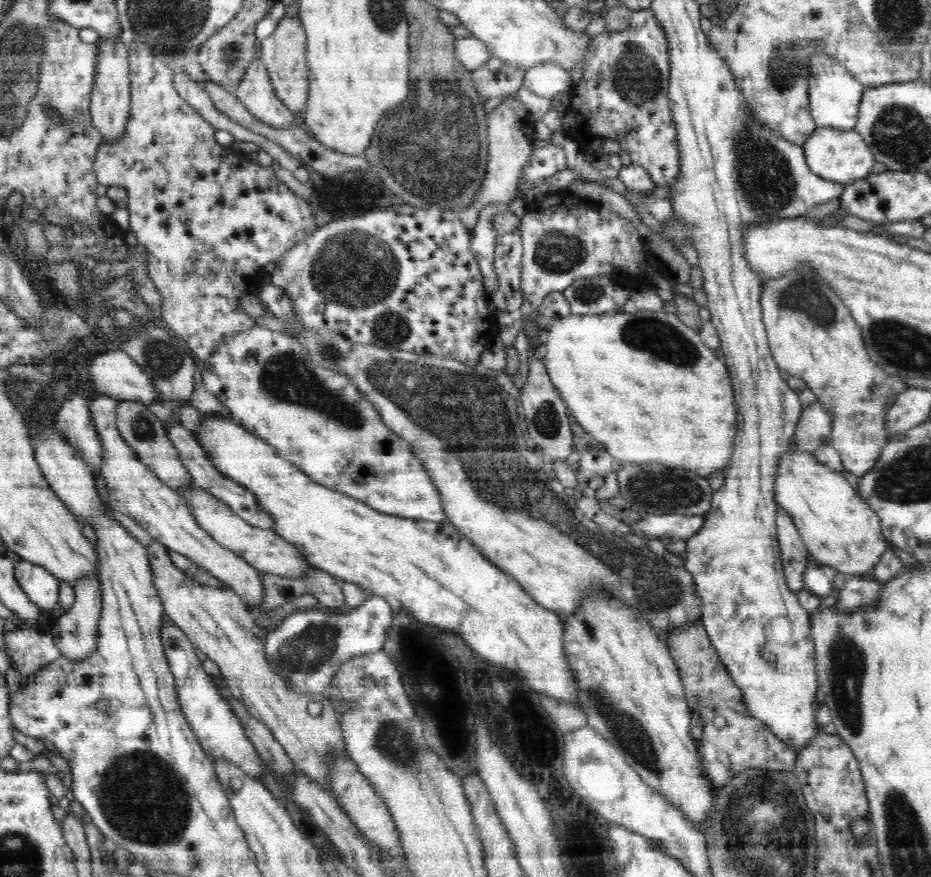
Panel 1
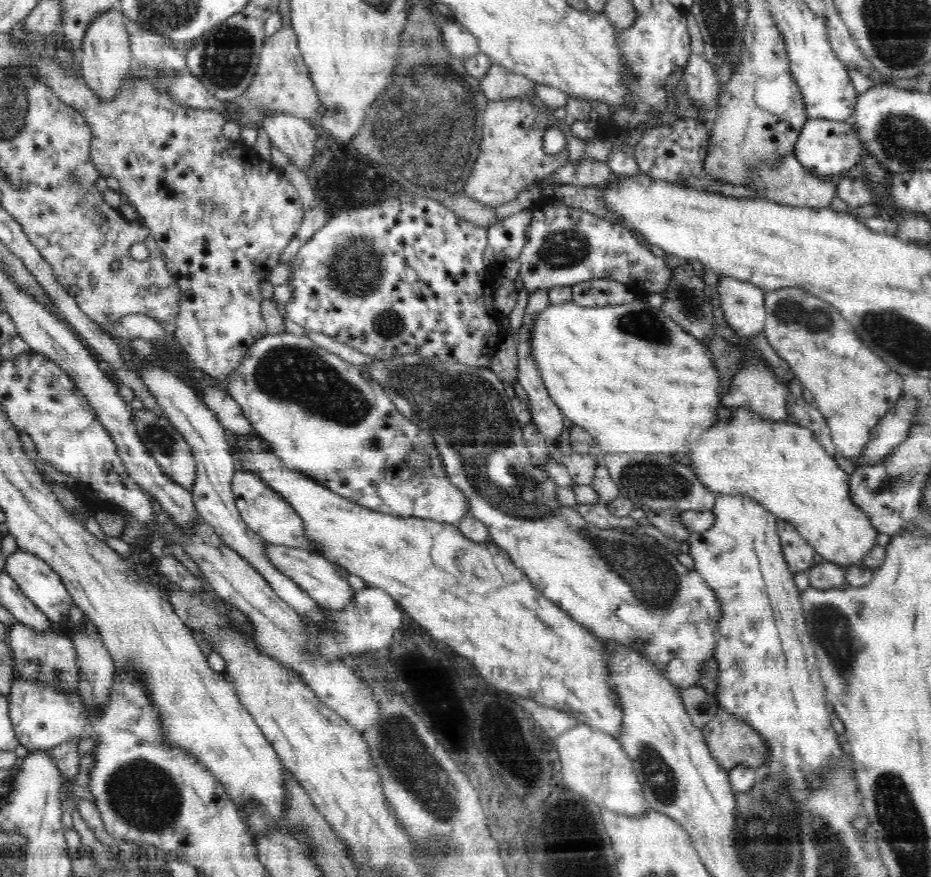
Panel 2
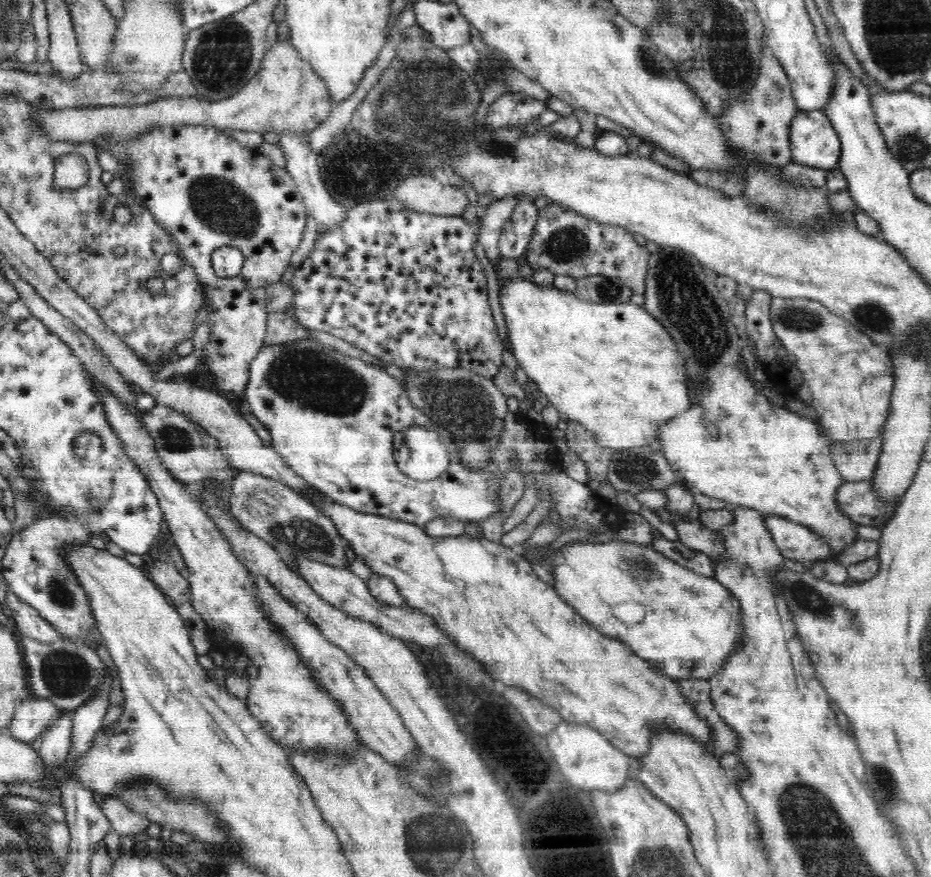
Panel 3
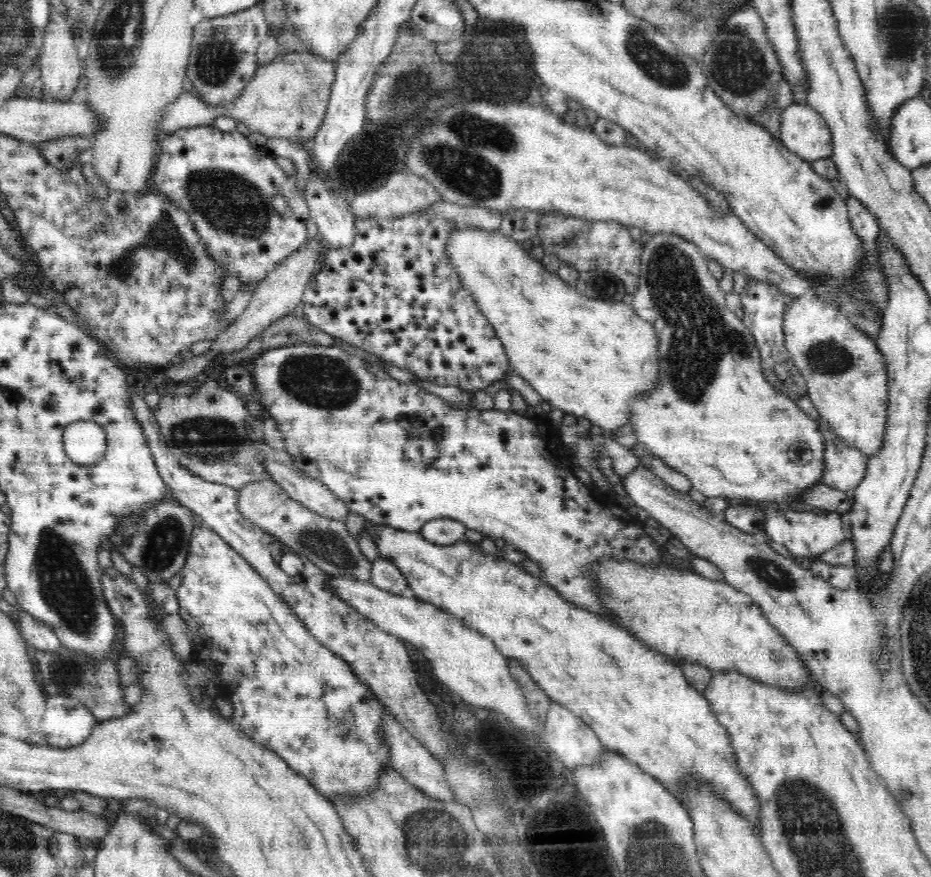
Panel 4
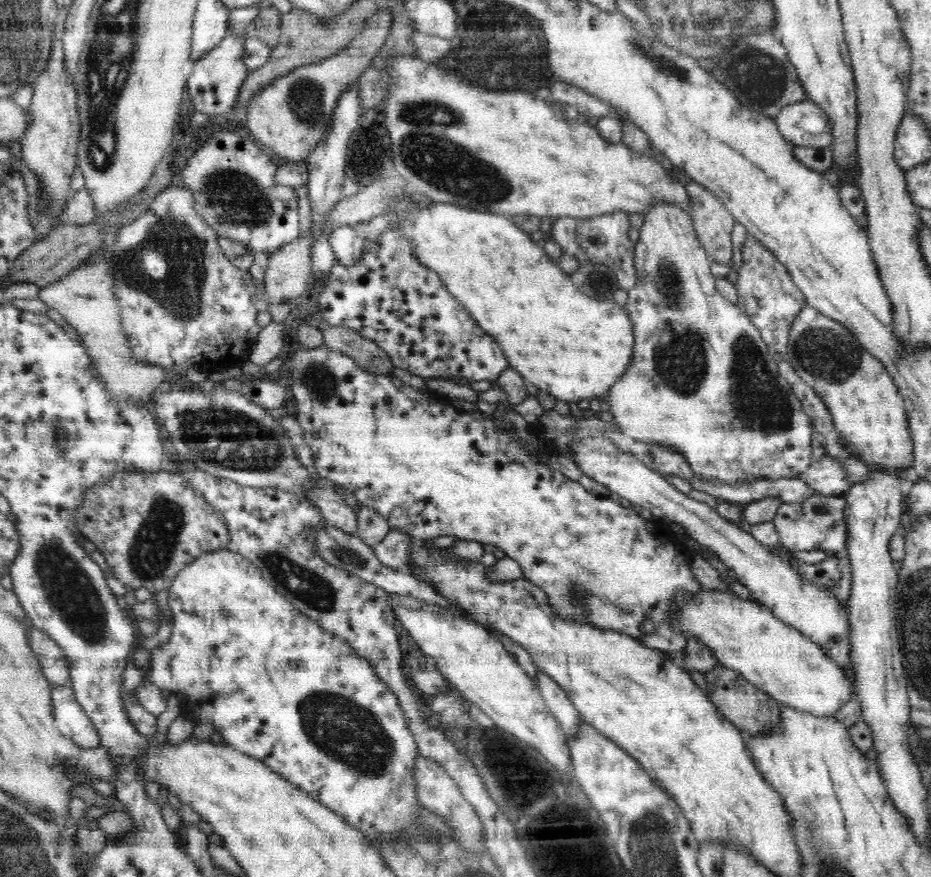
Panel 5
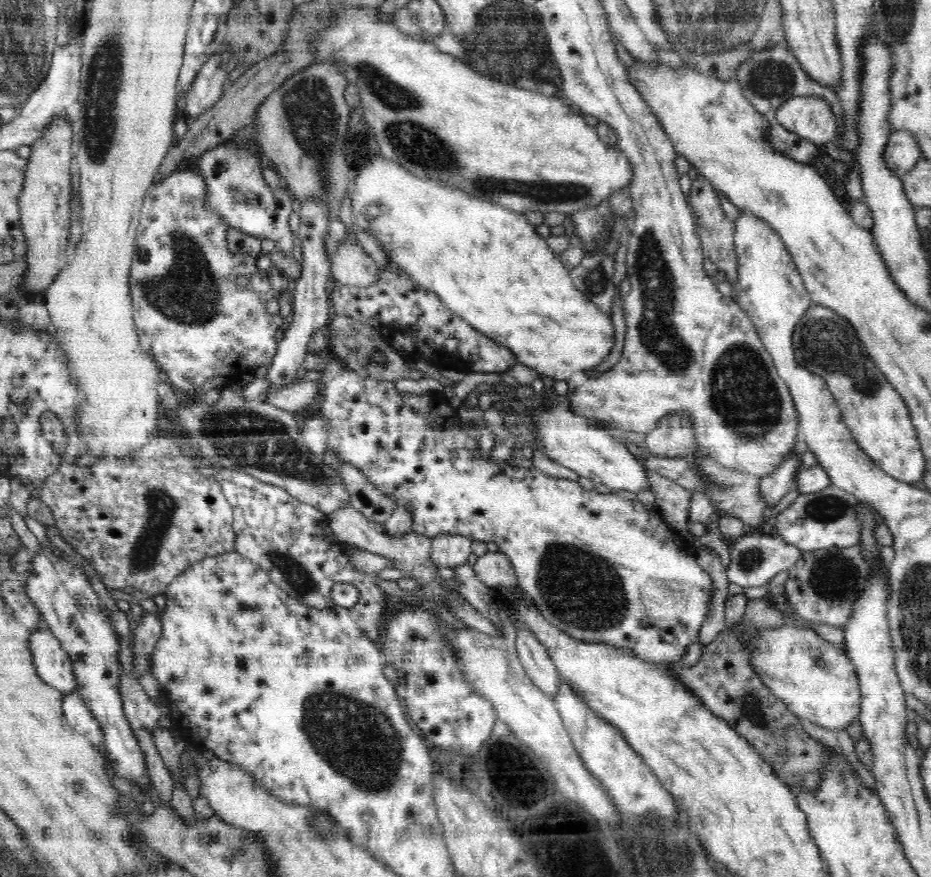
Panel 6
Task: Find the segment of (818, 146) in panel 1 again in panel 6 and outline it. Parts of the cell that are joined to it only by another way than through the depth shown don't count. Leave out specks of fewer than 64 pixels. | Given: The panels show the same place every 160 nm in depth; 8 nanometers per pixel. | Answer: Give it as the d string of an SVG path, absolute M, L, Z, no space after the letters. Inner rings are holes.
M820 97L788 99L776 109L775 117L788 131L821 147L832 141L837 132L836 115L830 103Z

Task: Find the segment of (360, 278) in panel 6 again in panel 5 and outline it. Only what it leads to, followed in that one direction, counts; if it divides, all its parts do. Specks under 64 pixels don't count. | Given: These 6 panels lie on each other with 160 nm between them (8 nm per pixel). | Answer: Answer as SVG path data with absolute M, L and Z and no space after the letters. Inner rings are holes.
M340 225L330 232L328 242L332 245L337 262L346 266L356 266L365 252L364 238L352 225Z

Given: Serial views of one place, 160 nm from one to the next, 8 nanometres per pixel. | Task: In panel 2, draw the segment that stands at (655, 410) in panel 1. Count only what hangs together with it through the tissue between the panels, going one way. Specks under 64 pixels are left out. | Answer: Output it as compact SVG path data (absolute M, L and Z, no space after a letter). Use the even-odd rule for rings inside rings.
M641 298L629 304L610 305L601 307L585 307L568 301L560 304L547 304L544 310L537 312L531 322L531 335L529 347L531 357L538 367L542 382L548 391L552 401L560 408L563 415L571 419L575 425L584 428L595 440L605 454L614 453L644 453L644 454L674 454L674 452L689 453L689 448L696 444L694 440L698 434L706 428L712 428L718 424L717 410L724 406L721 402L722 392L726 391L720 385L718 373L712 362L712 354L708 346L701 340L694 338L685 330L682 330L661 307L654 308L646 305Z

